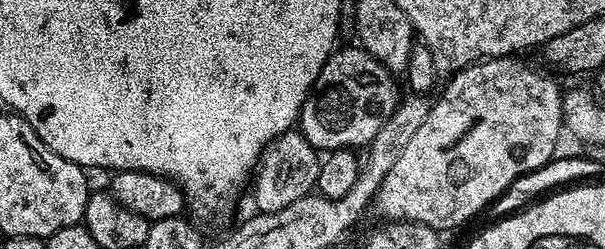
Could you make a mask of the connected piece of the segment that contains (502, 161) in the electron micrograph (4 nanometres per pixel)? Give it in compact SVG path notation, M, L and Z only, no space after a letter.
M502 57L499 59L482 59L480 63L472 63L469 67L465 67L462 71L454 71L452 75L448 76L446 83L449 84L446 85L445 92L443 92L441 95L441 100L439 100L438 103L434 102L432 106L430 106L429 112L427 113L427 121L423 121L423 125L419 125L418 131L415 132L415 137L411 137L411 141L406 145L406 147L404 147L403 153L399 153L399 158L395 160L395 165L391 165L391 173L387 173L387 177L383 177L383 185L379 185L379 189L377 190L377 198L375 200L375 211L377 207L378 213L382 215L380 216L382 220L405 220L407 222L422 223L425 226L434 227L436 229L443 229L443 227L461 227L468 221L468 219L475 218L481 210L484 212L486 208L488 208L491 203L496 201L496 199L499 198L499 196L506 189L508 189L508 186L511 185L512 182L515 181L520 175L525 175L529 171L535 171L540 167L547 166L549 161L558 154L557 138L559 138L560 135L563 135L563 87L560 87L560 85L552 79L552 77L554 78L552 74L549 74L550 76L544 75L539 68L528 67L528 65L521 59L524 58Z

